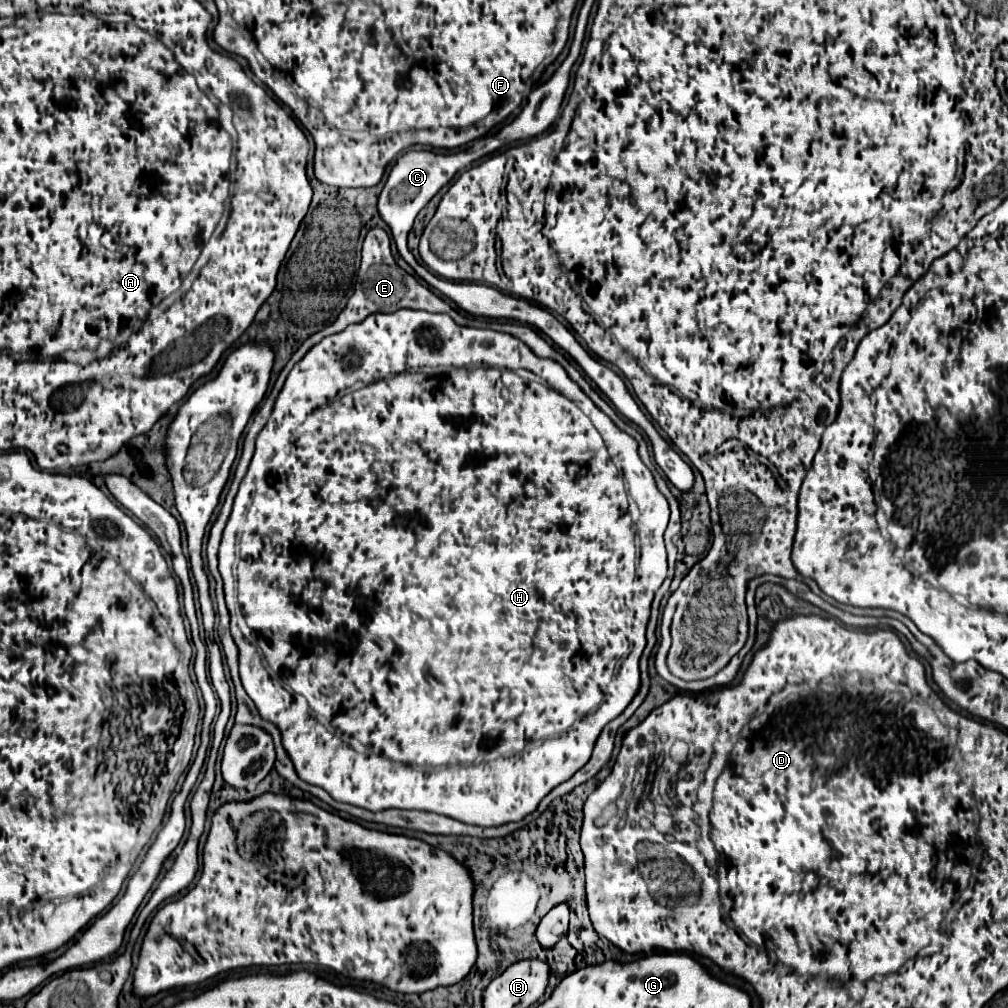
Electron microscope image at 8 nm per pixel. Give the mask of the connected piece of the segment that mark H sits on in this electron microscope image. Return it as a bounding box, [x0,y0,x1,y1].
[221,309,669,827]

